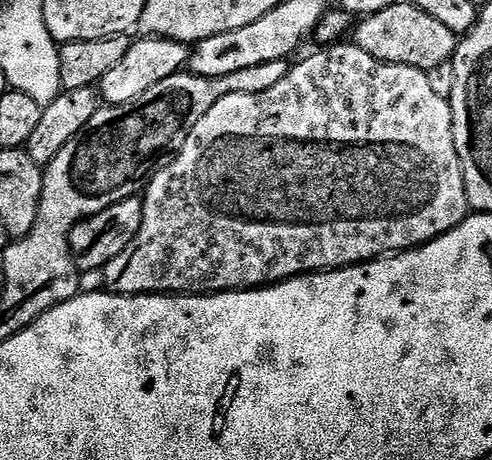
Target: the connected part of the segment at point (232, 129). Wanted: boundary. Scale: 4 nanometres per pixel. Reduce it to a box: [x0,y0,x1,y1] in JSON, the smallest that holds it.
[103,41,470,295]

